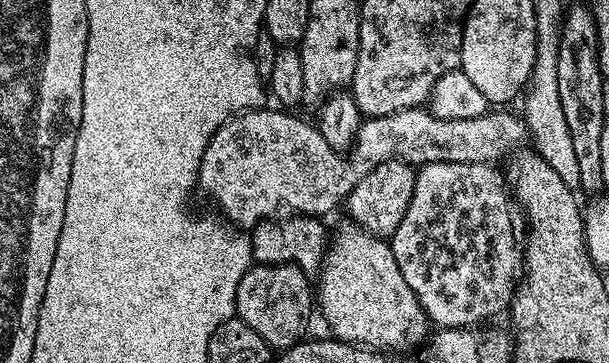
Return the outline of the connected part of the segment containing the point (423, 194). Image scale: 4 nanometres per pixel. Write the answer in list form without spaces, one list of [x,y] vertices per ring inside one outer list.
[[[454,161],[453,163],[426,163],[417,170],[414,181],[414,195],[410,197],[410,205],[406,209],[406,217],[402,217],[402,225],[390,237],[394,261],[398,261],[398,269],[402,269],[402,277],[406,277],[406,283],[418,297],[429,320],[437,328],[445,327],[467,327],[478,325],[482,319],[492,319],[495,315],[500,315],[509,310],[512,305],[512,296],[516,294],[517,286],[522,278],[524,269],[524,253],[522,250],[522,240],[526,235],[526,220],[524,212],[520,210],[519,203],[516,202],[503,170],[499,171],[499,166],[490,163],[463,163]]]

